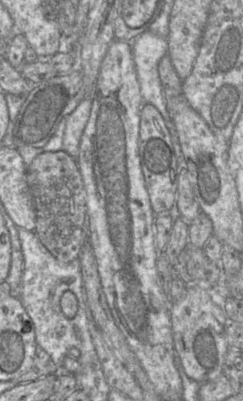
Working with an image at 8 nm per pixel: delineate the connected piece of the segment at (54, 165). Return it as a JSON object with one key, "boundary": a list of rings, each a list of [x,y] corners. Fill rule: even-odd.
{"boundary":[[[64,150],[41,153],[27,167],[27,183],[36,215],[37,237],[59,262],[77,259],[87,242],[86,191],[77,161]]]}

